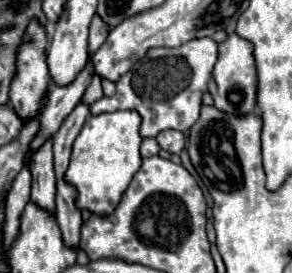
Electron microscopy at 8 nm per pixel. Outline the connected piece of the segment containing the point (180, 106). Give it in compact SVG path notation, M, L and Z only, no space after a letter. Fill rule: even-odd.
M211 37L195 39L189 41L177 49L167 49L167 47L157 47L147 51L143 61L137 61L131 71L127 71L119 81L117 81L117 93L113 97L103 97L91 105L91 115L99 115L105 111L117 111L117 109L135 109L143 123L141 123L141 137L155 137L159 131L165 129L177 129L177 131L187 131L197 119L201 111L201 97L203 91L207 91L207 83L211 79L213 65L217 61L217 43ZM135 77L139 77L139 83L135 85Z

